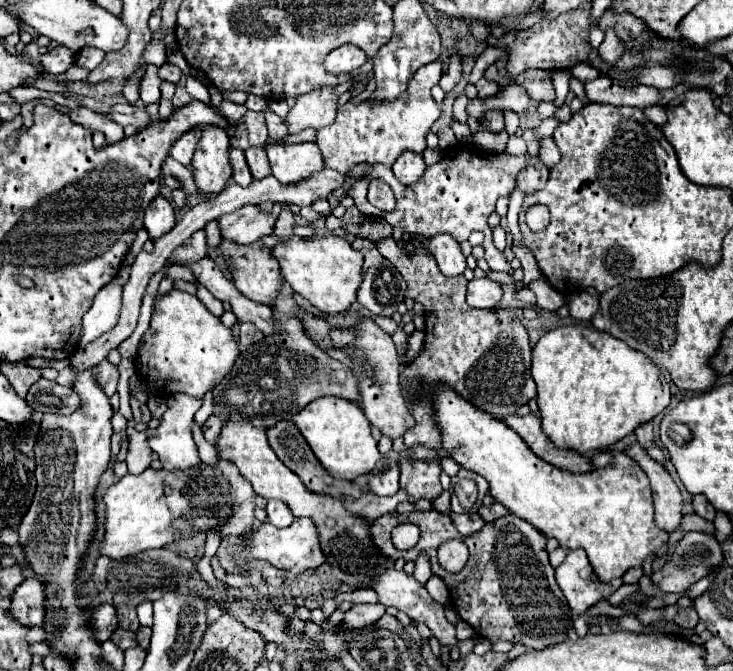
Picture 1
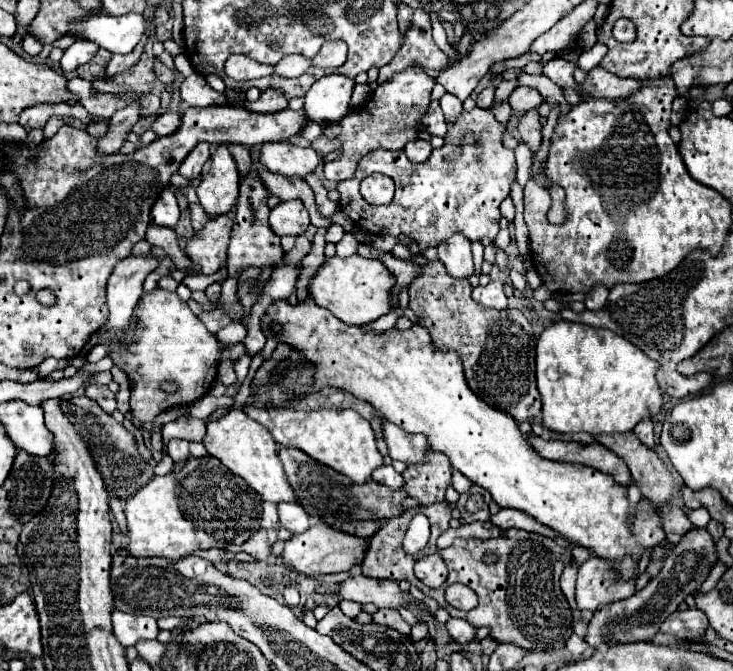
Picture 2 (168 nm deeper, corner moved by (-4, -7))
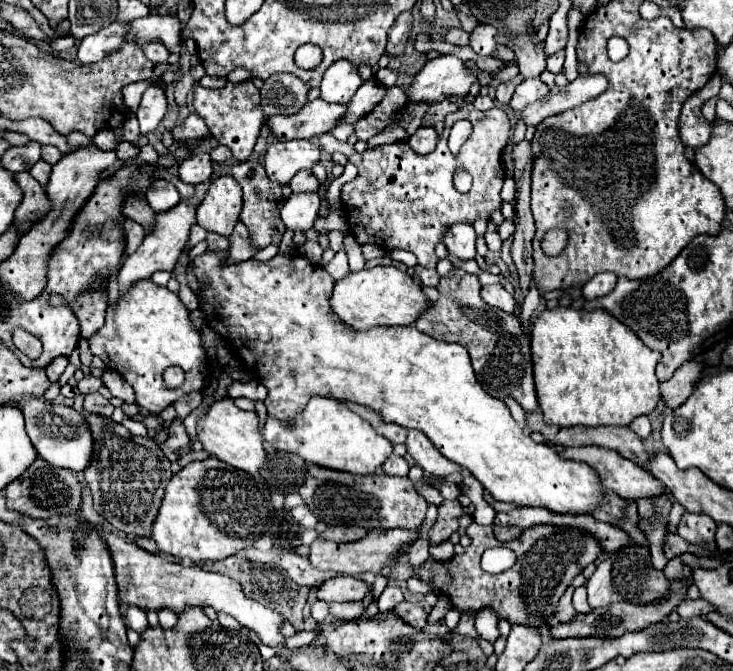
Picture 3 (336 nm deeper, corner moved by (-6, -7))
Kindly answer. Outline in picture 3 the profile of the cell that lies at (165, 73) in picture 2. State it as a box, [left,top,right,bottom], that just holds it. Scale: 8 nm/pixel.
[143,41,169,65]

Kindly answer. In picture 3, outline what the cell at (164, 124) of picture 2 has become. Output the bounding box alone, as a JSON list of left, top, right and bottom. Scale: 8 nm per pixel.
[171,113,209,143]

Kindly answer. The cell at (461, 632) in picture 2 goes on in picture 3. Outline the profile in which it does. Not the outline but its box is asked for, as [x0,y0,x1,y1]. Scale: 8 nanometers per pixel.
[475,609,499,641]

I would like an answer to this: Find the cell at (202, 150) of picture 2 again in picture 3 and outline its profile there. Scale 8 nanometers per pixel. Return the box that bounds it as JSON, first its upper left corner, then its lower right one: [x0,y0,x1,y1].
[179,153,213,185]

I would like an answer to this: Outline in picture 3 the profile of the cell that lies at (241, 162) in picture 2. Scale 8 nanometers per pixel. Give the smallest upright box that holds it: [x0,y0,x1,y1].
[193,81,265,161]

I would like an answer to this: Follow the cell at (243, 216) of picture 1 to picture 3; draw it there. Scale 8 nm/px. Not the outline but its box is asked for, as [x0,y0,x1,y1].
[281,193,319,231]

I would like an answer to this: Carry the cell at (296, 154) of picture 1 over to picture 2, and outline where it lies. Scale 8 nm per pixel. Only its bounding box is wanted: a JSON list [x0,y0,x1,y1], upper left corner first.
[259,141,321,177]

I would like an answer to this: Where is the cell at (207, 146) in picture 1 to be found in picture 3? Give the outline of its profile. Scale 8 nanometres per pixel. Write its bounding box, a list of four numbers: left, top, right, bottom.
[197,175,241,235]

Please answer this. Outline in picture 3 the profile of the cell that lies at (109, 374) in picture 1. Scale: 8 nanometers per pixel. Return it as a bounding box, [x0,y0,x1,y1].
[85,393,113,417]

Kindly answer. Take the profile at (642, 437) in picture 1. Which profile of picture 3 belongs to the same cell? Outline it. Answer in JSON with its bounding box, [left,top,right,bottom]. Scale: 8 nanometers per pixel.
[629,417,651,439]

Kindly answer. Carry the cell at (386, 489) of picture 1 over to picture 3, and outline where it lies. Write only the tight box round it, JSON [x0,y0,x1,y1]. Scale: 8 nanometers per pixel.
[383,455,409,477]

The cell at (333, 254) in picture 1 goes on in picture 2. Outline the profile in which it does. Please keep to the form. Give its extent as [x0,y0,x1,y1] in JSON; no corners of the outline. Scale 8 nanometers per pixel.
[309,255,395,325]

